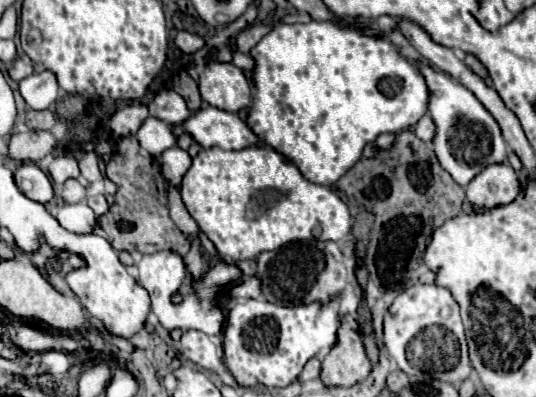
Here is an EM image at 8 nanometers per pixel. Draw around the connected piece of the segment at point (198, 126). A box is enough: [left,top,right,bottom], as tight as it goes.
[184,106,258,150]

